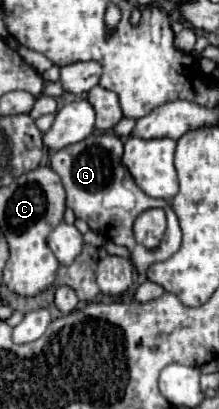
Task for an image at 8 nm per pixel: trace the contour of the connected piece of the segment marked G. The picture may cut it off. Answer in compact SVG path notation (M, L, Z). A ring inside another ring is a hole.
M94 134L78 144L72 144L72 146L66 146L66 148L54 152L50 156L50 166L62 178L62 184L66 190L66 206L72 208L76 218L86 220L92 230L100 232L102 236L108 236L112 242L126 246L132 252L132 262L136 264L136 270L142 274L148 270L148 266L170 258L180 248L182 234L180 234L178 218L176 218L174 210L170 208L170 204L166 200L146 196L136 186L128 168L122 164L122 152L124 152L124 146L122 146L118 136ZM151 208L162 208L166 212L166 218L168 218L164 238L162 238L160 246L154 250L148 250L142 244L138 244L134 238L134 232L132 232L134 220L144 210Z

